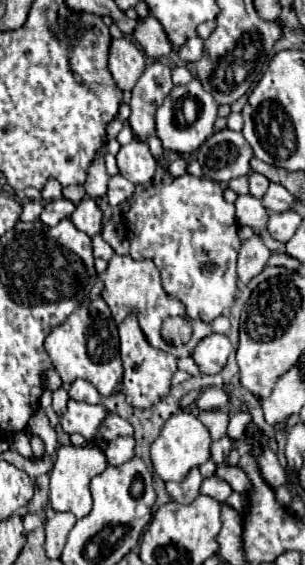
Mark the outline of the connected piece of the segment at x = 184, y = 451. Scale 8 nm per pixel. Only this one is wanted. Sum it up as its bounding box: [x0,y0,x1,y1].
[151,411,211,483]

